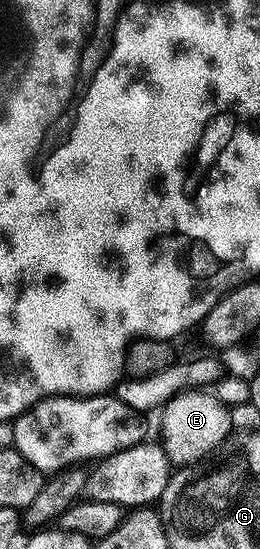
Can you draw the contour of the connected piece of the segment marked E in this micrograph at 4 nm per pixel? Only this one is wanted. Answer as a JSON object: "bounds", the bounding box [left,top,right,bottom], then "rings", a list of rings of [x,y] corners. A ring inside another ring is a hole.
{"bounds":[161,389,233,467],"rings":[[[201,389],[175,395],[162,408],[162,415],[161,442],[172,466],[175,467],[190,466],[206,458],[215,447],[227,439],[233,429],[229,421],[228,408],[217,401],[214,394]]]}

